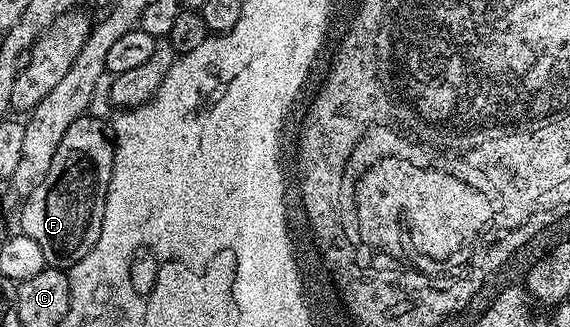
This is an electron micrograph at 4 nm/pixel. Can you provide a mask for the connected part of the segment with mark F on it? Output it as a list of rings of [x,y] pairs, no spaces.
[[[84,116],[69,124],[61,144],[53,152],[53,164],[45,172],[45,180],[37,184],[22,199],[23,211],[19,214],[18,229],[29,240],[35,241],[45,255],[48,267],[64,272],[70,270],[101,236],[101,220],[105,216],[105,200],[113,172],[115,147],[103,131],[99,118]]]

